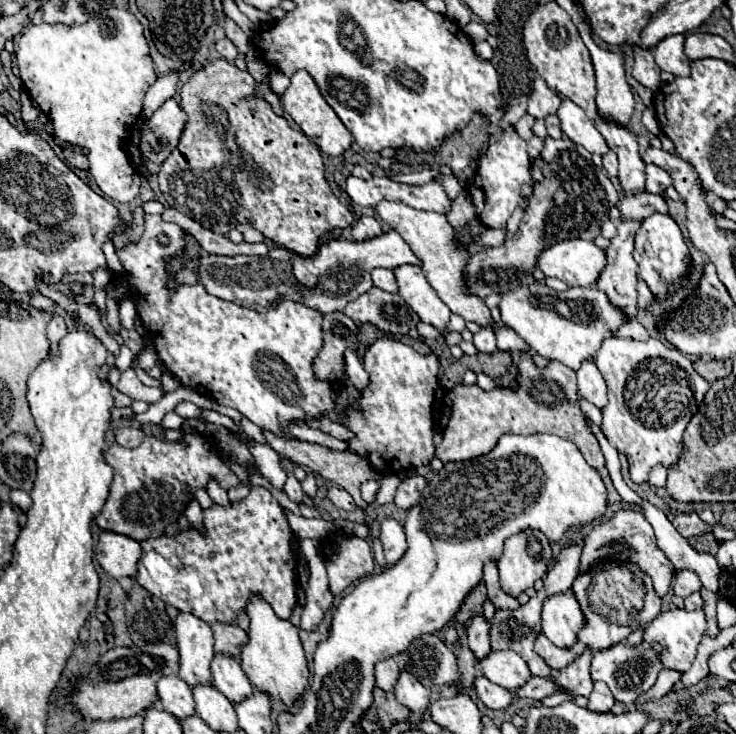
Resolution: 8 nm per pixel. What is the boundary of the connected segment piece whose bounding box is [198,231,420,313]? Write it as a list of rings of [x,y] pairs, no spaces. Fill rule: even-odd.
[[[384,233],[380,237],[368,239],[368,241],[328,241],[324,245],[320,245],[320,251],[312,257],[300,257],[288,249],[276,247],[270,249],[266,257],[220,257],[220,255],[208,255],[202,253],[198,257],[200,261],[200,277],[198,283],[204,285],[204,289],[224,301],[236,303],[240,307],[248,307],[254,311],[266,311],[276,307],[280,301],[294,301],[294,303],[302,303],[310,309],[316,309],[320,313],[334,313],[334,311],[342,311],[350,301],[354,301],[360,293],[366,293],[372,287],[372,279],[370,273],[376,267],[386,267],[386,269],[396,269],[404,263],[410,265],[420,265],[420,259],[408,249],[408,243],[396,233]]]

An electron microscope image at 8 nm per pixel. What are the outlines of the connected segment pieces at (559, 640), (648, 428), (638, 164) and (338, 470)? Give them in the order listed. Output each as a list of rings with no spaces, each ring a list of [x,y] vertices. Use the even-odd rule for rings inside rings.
[[[572,591],[552,595],[544,601],[542,633],[558,647],[572,649],[578,643],[578,633],[586,625],[584,613]]]
[[[612,337],[600,347],[596,365],[608,387],[608,405],[602,407],[602,431],[628,457],[630,479],[644,483],[652,467],[676,467],[684,457],[682,435],[698,409],[698,401],[704,399],[710,387],[708,381],[694,371],[688,357],[674,347],[666,347],[658,337],[648,341]],[[628,373],[632,373],[630,381]]]
[[[604,117],[596,119],[596,127],[604,135],[608,147],[618,155],[618,161],[620,161],[618,179],[624,195],[628,197],[634,193],[642,193],[644,181],[646,181],[646,173],[644,173],[646,163],[638,153],[636,137],[628,129],[620,125],[612,125]]]
[[[264,431],[264,439],[266,439],[266,443],[268,443],[274,451],[278,451],[278,455],[288,457],[288,459],[294,461],[296,465],[306,465],[306,467],[310,467],[312,473],[336,483],[336,485],[342,487],[342,489],[346,489],[346,491],[354,497],[356,505],[358,505],[360,509],[366,509],[368,503],[366,503],[366,501],[362,499],[362,495],[360,495],[360,485],[362,485],[364,481],[368,481],[368,479],[380,479],[380,473],[370,465],[368,460],[348,451],[334,451],[334,449],[322,447],[322,445],[318,445],[318,443],[300,441],[300,439],[294,439],[294,437],[292,437],[292,441],[288,441],[288,437],[276,437],[274,433],[268,433],[268,431]]]

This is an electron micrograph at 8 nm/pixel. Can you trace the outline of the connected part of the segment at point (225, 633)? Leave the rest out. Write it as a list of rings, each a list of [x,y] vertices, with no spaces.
[[[224,623],[212,625],[212,631],[214,631],[214,639],[216,639],[216,653],[238,659],[242,647],[248,643],[248,635],[240,627],[224,625]]]

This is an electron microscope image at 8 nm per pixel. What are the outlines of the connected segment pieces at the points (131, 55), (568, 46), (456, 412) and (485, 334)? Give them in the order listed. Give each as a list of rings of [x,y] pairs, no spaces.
[[[116,9],[114,21],[108,19],[90,19],[84,25],[30,25],[24,33],[14,37],[16,61],[22,73],[22,83],[38,103],[38,107],[52,119],[56,137],[60,141],[82,145],[88,149],[89,172],[96,179],[98,187],[106,197],[122,203],[130,203],[140,189],[142,177],[134,171],[126,151],[124,137],[128,137],[130,127],[142,113],[142,99],[148,87],[156,81],[156,73],[152,69],[150,49],[144,37],[144,27],[136,19],[134,13]]]
[[[548,1],[544,5],[538,5],[522,27],[524,35],[524,47],[528,61],[534,65],[540,77],[544,77],[558,93],[574,101],[578,107],[584,109],[584,113],[590,119],[596,119],[596,79],[594,79],[594,67],[590,53],[586,45],[582,43],[582,37],[578,35],[578,29],[572,21],[572,17],[556,3]]]
[[[522,353],[518,369],[520,373],[516,389],[494,389],[486,393],[476,385],[456,385],[445,393],[439,418],[442,443],[436,447],[436,457],[440,457],[444,463],[468,461],[492,451],[496,447],[496,441],[506,433],[552,433],[572,441],[590,467],[604,467],[604,455],[600,451],[600,445],[586,427],[584,413],[578,409],[576,373],[558,361],[552,361],[548,367],[540,369],[526,353]]]
[[[480,329],[476,335],[474,335],[474,345],[480,353],[494,353],[498,347],[496,347],[496,335],[492,329]]]

